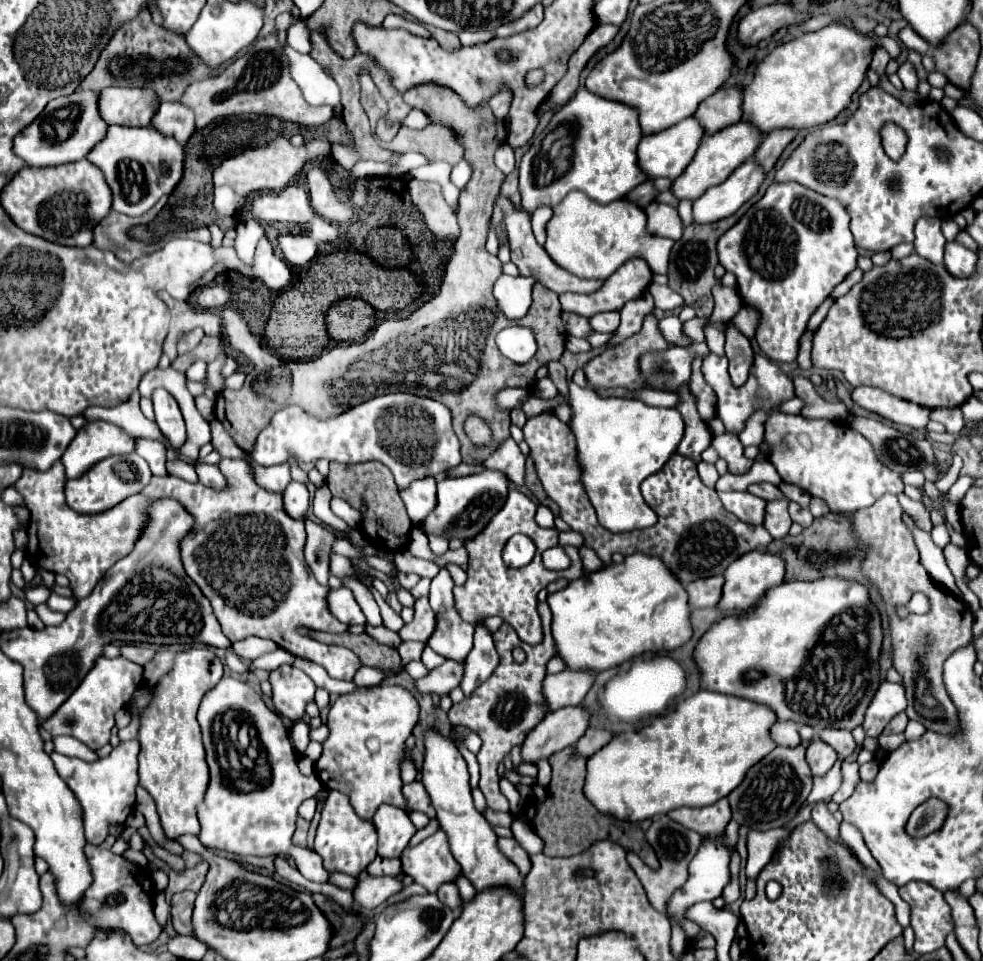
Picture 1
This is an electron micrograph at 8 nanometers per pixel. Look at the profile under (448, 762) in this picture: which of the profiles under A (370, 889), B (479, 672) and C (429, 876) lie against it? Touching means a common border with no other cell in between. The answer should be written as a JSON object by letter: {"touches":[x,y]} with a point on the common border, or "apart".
{"A":"apart","B":"apart","C":{"touches":[450,848]}}

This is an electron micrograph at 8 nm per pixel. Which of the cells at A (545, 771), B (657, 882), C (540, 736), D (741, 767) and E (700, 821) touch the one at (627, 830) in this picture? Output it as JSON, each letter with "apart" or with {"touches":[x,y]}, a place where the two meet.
{"A":{"touches":[552,772]},"B":{"touches":[642,859]},"C":{"touches":[560,750]},"D":{"touches":[594,804]},"E":"apart"}

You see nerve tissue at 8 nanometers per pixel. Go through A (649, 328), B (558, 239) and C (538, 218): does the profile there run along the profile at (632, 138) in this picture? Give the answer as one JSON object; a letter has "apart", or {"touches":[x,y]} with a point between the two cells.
{"A":"apart","B":{"touches":[588,197]},"C":{"touches":[541,206]}}

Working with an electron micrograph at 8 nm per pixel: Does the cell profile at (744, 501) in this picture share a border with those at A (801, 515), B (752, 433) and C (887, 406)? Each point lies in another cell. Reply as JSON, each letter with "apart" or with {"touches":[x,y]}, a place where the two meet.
{"A":"apart","B":"apart","C":"apart"}

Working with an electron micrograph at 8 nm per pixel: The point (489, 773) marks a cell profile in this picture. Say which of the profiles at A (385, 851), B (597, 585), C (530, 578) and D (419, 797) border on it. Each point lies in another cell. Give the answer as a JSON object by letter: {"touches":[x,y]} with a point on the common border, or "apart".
{"A":"apart","B":{"touches":[551,627]},"C":{"touches":[518,635]},"D":"apart"}

